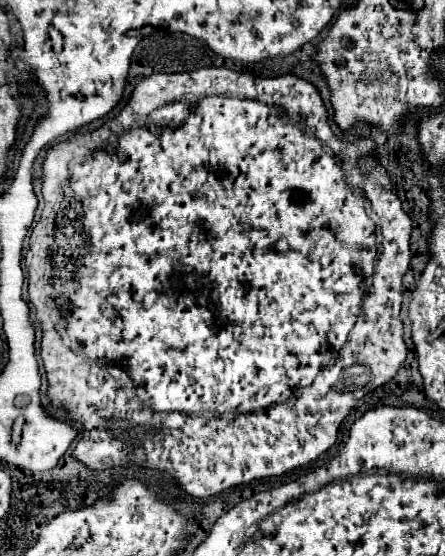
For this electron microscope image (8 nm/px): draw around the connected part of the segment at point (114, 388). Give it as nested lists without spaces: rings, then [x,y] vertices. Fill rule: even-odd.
[[[212,66],[184,73],[153,74],[150,78],[144,78],[136,84],[124,110],[116,118],[110,120],[110,128],[100,126],[94,132],[74,134],[70,140],[58,142],[46,152],[46,158],[42,162],[42,198],[44,198],[42,218],[32,228],[30,242],[28,242],[30,246],[24,256],[24,264],[28,270],[28,298],[30,298],[30,306],[34,308],[40,330],[42,330],[40,356],[42,356],[46,376],[48,376],[46,394],[54,408],[62,408],[70,420],[80,424],[82,434],[72,456],[80,460],[82,464],[86,464],[90,470],[106,470],[110,468],[110,462],[118,466],[132,464],[132,466],[142,466],[150,470],[162,470],[178,484],[180,490],[196,498],[214,496],[232,486],[246,484],[256,478],[280,476],[292,468],[298,468],[298,466],[308,464],[310,460],[316,460],[322,452],[334,446],[338,428],[342,420],[346,418],[346,414],[350,412],[350,408],[356,404],[356,398],[362,398],[366,392],[378,386],[384,386],[388,380],[392,380],[398,368],[406,360],[408,348],[402,338],[400,304],[402,304],[402,290],[404,290],[402,276],[410,264],[408,242],[410,242],[412,222],[402,210],[402,202],[396,196],[394,184],[390,182],[386,170],[378,164],[376,144],[368,138],[358,138],[354,142],[338,140],[336,134],[330,130],[328,110],[322,102],[320,92],[310,82],[300,80],[294,74],[284,74],[276,78],[252,78],[244,74],[238,78],[236,72],[230,72],[226,67]],[[184,94],[200,94],[204,98],[182,100]],[[224,96],[238,96],[238,98],[252,98],[252,100],[234,100],[234,98],[224,98]],[[268,104],[280,104],[294,116],[302,114],[306,118],[306,126],[316,136],[310,134],[298,120],[292,120],[290,116],[286,116],[282,108],[270,108]],[[320,142],[328,146],[336,154],[336,158],[342,160],[342,168],[332,156],[332,152],[324,152]],[[362,158],[374,160],[374,168],[368,174],[362,174],[360,170],[358,160]],[[344,176],[348,176],[348,182],[356,186],[358,190],[362,190],[364,194],[354,190],[344,180]],[[370,276],[374,276],[372,278],[374,284],[368,290]],[[362,308],[364,308],[362,322],[356,324],[356,318],[360,316]],[[168,412],[186,412],[188,416],[182,418],[178,414],[168,414]],[[202,414],[208,414],[208,416],[232,414],[234,418],[204,418]]]

